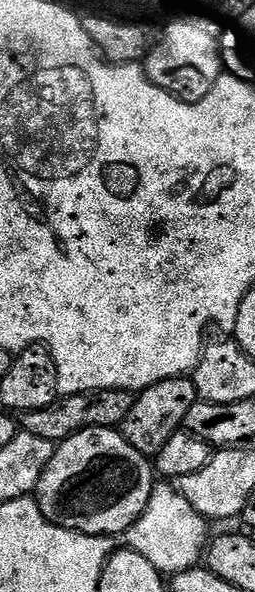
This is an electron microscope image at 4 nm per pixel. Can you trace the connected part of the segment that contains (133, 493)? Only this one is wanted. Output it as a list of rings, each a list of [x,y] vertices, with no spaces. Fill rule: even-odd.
[[[86,428],[56,447],[49,466],[45,466],[41,474],[33,499],[38,502],[39,509],[51,524],[86,536],[119,538],[129,530],[129,526],[133,526],[133,522],[137,522],[137,518],[141,518],[145,506],[149,506],[149,498],[156,483],[157,473],[152,461],[133,450],[133,446],[125,442],[122,431],[114,428]]]

